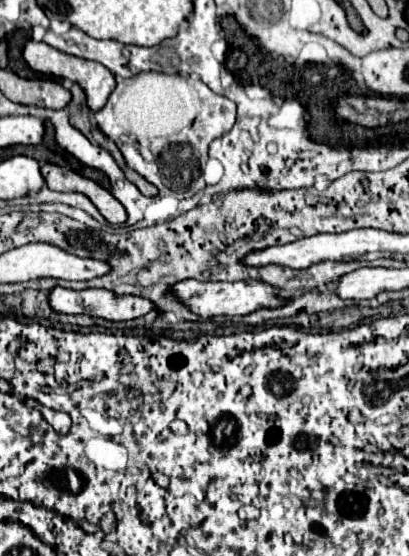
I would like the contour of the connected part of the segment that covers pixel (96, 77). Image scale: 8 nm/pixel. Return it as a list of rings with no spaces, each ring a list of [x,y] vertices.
[[[29,40],[25,44],[23,58],[27,60],[31,70],[35,70],[35,72],[41,72],[41,74],[47,74],[47,76],[55,76],[55,78],[67,78],[67,80],[77,82],[87,94],[87,104],[89,104],[91,112],[101,110],[105,106],[109,94],[115,90],[115,78],[103,64],[93,62],[93,60],[85,60],[85,58],[77,58],[77,56],[71,56],[71,54],[65,54],[65,52],[59,52],[57,48],[49,46],[45,42]]]

